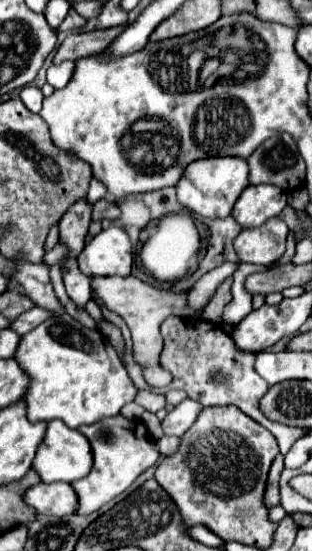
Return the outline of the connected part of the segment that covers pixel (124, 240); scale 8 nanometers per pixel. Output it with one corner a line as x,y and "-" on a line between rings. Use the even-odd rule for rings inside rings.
111,225
93,237
77,257
83,275
127,277
133,265
133,247
123,227

